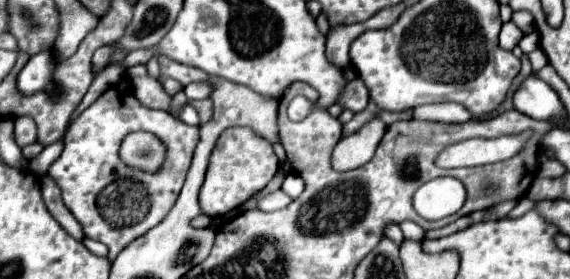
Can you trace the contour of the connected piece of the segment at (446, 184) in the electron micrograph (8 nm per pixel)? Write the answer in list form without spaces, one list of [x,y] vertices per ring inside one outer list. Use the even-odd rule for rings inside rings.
[[[434,178],[416,192],[416,212],[426,220],[440,220],[456,214],[466,192],[456,178]]]

